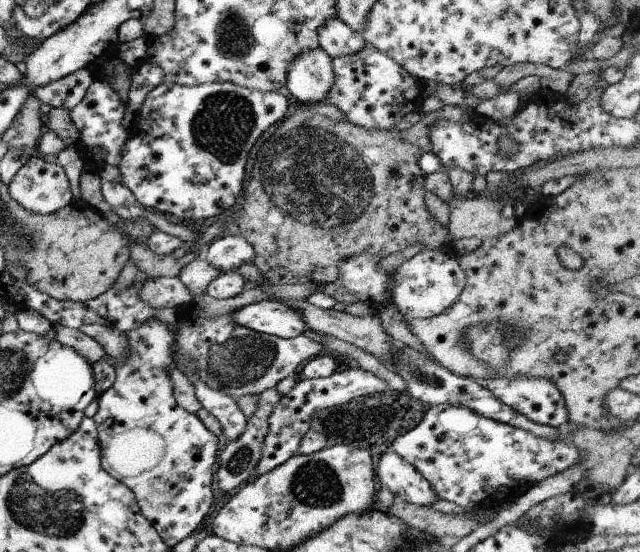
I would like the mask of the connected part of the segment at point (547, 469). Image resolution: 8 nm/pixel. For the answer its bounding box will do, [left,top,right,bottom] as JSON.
[392,404,579,510]

